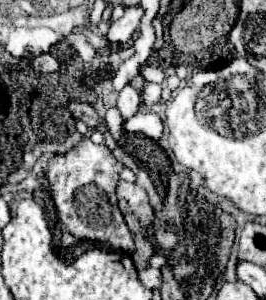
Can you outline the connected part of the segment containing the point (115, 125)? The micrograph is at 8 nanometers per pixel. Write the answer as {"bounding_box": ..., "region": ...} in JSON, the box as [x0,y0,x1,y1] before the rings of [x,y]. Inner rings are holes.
{"bounding_box":[105,108,123,146],"region":[[[117,108],[107,110],[107,114],[105,114],[105,126],[107,126],[107,130],[113,136],[113,140],[115,140],[117,146],[121,146],[121,130],[123,130],[121,124],[123,124],[123,118],[121,118],[119,110]]]}

